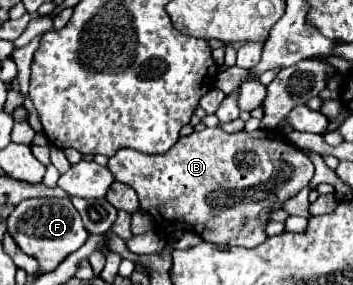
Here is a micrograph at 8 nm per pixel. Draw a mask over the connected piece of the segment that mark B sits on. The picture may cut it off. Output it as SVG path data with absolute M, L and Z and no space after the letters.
M221 128L195 130L189 136L181 136L165 154L119 150L109 158L107 168L113 172L115 180L137 192L141 210L147 210L157 224L161 216L161 222L167 222L173 228L193 230L207 242L245 248L253 248L267 238L263 230L269 222L269 212L281 208L287 198L301 192L313 178L311 160L277 130L255 130L251 134L247 130L229 134Z

